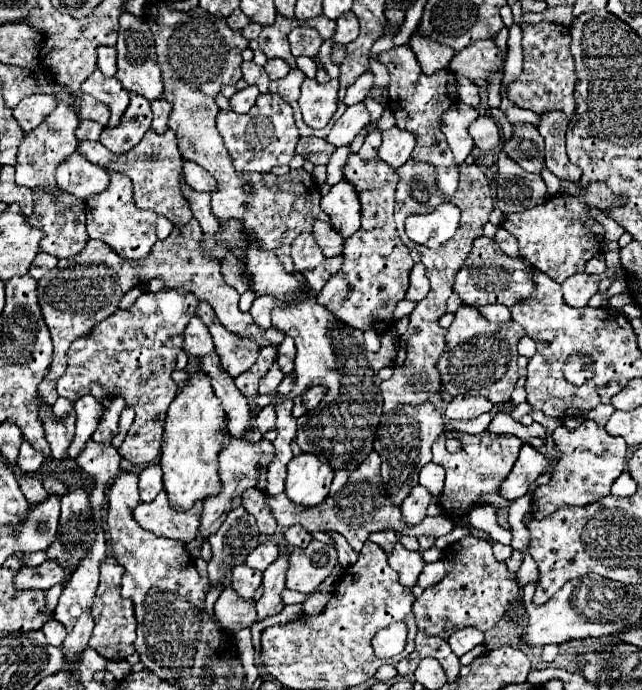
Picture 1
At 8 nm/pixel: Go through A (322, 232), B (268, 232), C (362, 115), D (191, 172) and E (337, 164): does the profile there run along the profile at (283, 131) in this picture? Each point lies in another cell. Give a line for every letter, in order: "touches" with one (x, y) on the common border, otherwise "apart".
A: apart
B: touches (230, 156)
C: apart
D: apart
E: apart

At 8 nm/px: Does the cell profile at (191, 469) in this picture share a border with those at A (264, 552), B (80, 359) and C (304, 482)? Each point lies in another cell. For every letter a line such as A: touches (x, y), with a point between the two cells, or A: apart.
A: apart
B: touches (164, 420)
C: apart

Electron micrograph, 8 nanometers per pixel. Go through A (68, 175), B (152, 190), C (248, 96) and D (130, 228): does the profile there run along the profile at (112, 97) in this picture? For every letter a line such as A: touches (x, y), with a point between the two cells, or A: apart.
A: apart
B: apart
C: apart
D: apart

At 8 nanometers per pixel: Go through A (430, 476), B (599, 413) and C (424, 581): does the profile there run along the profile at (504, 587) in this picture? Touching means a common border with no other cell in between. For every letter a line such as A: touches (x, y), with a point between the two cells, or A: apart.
A: apart
B: apart
C: touches (442, 579)

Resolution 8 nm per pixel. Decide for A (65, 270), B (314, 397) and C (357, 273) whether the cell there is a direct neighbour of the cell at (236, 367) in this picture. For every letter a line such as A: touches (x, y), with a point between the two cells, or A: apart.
A: touches (228, 328)
B: apart
C: apart

